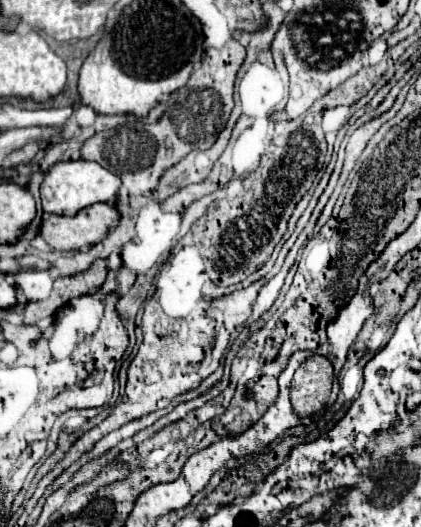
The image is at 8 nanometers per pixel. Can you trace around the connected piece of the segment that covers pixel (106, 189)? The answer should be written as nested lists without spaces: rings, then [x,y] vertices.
[[[88,160],[58,162],[44,174],[44,182],[40,186],[42,208],[48,214],[74,216],[74,214],[78,214],[78,210],[82,210],[86,206],[92,206],[98,202],[108,202],[110,198],[114,198],[118,194],[120,186],[122,186],[120,176],[102,168],[98,162],[88,162]]]

